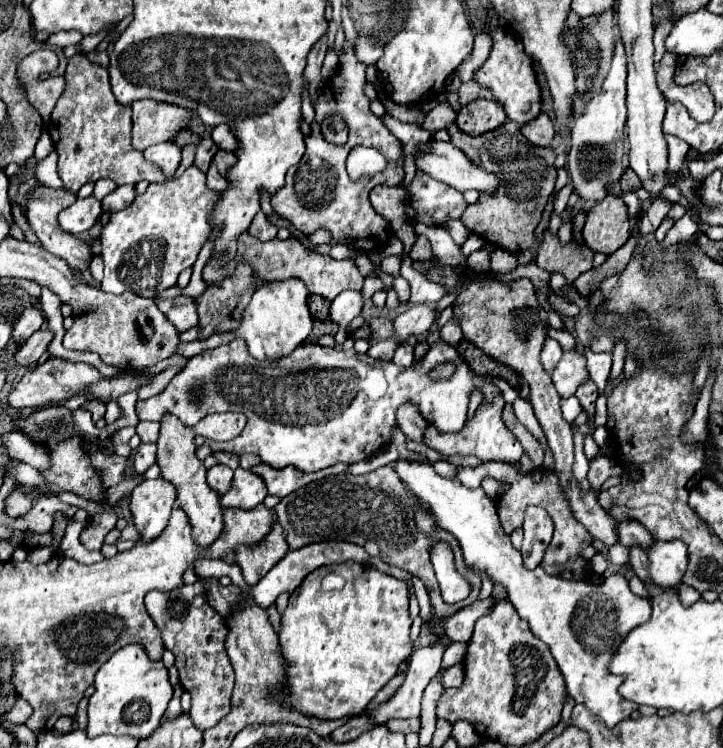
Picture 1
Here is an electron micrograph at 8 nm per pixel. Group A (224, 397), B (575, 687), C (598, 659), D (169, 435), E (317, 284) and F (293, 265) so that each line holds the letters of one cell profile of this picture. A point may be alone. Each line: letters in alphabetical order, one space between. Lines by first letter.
A
B C
D
E F

